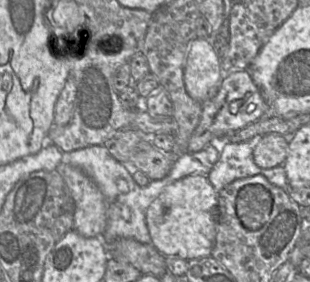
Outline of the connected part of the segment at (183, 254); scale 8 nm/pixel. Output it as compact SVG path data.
M190 175L167 185L146 211L152 245L165 257L178 256L187 261L212 256L217 233L218 192L207 176Z

